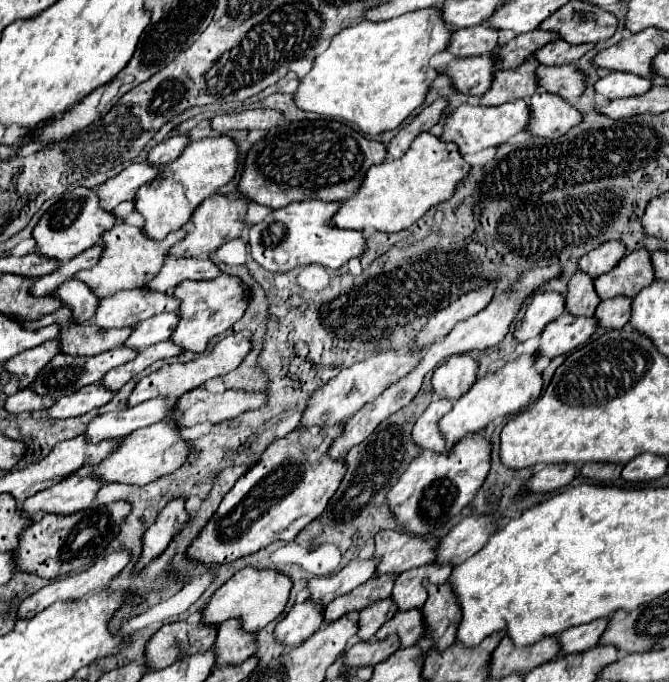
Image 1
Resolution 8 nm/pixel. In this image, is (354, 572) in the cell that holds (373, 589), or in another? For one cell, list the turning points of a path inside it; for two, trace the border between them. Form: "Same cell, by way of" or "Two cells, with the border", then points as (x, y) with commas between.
Two cells, with the border (324, 608), (331, 601), (337, 599), (337, 597), (351, 593), (353, 589), (366, 583), (374, 576)

